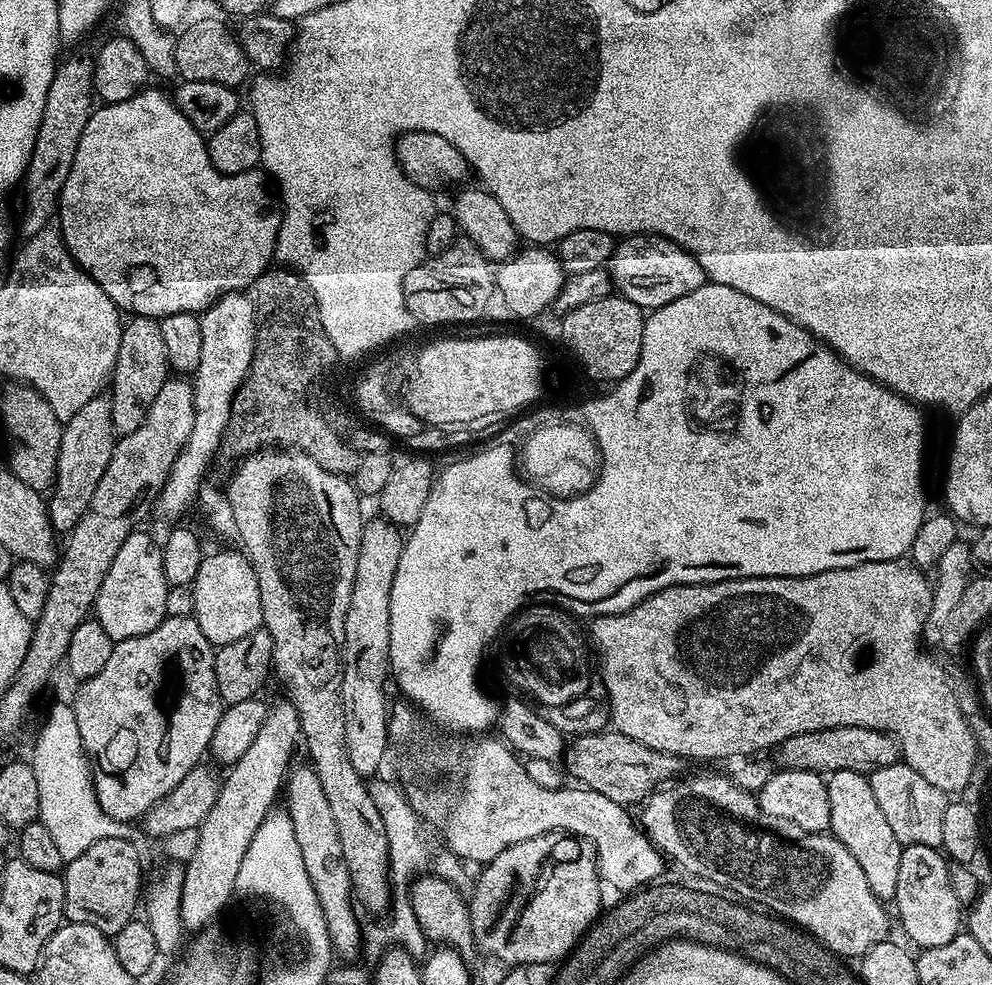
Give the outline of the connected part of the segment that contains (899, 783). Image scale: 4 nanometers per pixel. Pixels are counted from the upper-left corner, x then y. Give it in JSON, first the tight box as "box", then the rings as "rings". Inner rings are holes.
{"box":[867,762,950,847],"rings":[[[903,762],[882,766],[882,770],[867,773],[867,778],[870,790],[874,790],[874,799],[878,801],[878,810],[882,810],[882,818],[886,818],[890,830],[894,830],[894,838],[898,838],[902,846],[941,847],[942,825],[946,806],[950,803],[949,793],[926,782],[918,770]]]}

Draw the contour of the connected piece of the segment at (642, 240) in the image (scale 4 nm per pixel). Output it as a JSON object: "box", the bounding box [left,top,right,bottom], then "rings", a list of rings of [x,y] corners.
{"box":[606,236,706,310],"rings":[[[665,236],[623,237],[606,267],[612,273],[615,291],[645,310],[666,306],[666,302],[674,302],[674,298],[682,298],[682,294],[690,294],[706,282],[702,266],[698,266],[696,259]]]}

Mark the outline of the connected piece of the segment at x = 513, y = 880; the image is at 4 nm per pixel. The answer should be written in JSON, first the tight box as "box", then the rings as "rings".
{"box":[468,835,552,955],"rings":[[[546,835],[515,843],[502,850],[479,871],[481,874],[475,879],[473,896],[468,900],[472,937],[479,953],[486,955],[489,950],[496,950],[500,942],[504,942],[504,936],[514,920],[514,914],[530,888],[532,872],[550,844],[552,838]]]}

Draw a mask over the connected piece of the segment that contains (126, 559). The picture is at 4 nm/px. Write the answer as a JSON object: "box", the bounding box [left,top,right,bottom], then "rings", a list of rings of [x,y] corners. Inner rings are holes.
{"box":[94,530,169,642],"rings":[[[133,530],[126,542],[122,542],[122,550],[118,550],[114,562],[110,562],[110,570],[106,570],[106,578],[102,578],[102,590],[98,590],[98,598],[94,605],[94,618],[102,626],[102,630],[110,634],[113,642],[150,634],[150,630],[157,628],[168,615],[166,594],[169,586],[166,574],[162,574],[162,547],[154,537],[140,531]]]}

